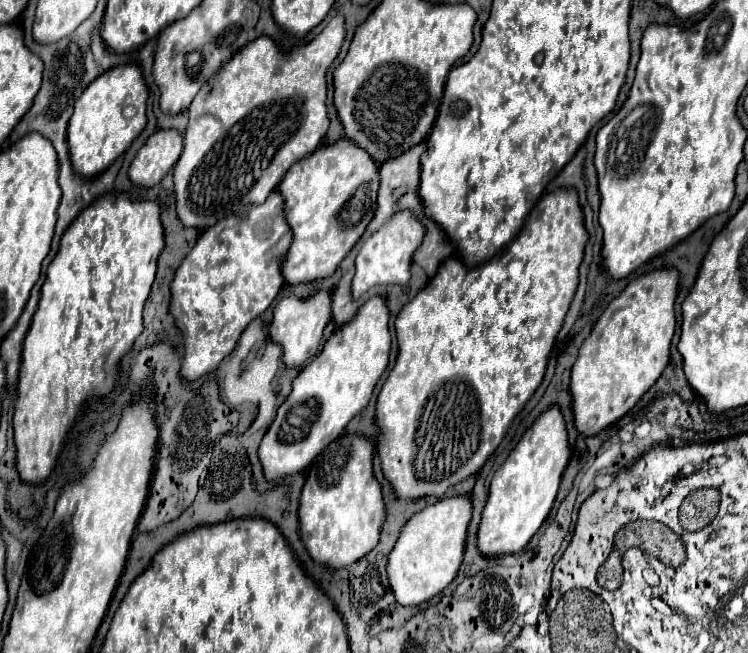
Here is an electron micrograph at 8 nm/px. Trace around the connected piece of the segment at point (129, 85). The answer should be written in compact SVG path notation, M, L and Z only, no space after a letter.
M137 65L113 67L83 91L81 99L75 101L75 111L67 127L71 163L79 175L95 177L103 173L131 145L145 127L147 97L143 71Z

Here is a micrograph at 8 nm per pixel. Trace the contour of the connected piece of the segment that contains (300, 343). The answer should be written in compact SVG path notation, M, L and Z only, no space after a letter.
M317 289L305 299L295 295L279 299L273 309L271 321L271 339L283 347L283 363L287 369L299 367L317 355L317 347L321 343L321 335L325 325L331 321L331 291Z

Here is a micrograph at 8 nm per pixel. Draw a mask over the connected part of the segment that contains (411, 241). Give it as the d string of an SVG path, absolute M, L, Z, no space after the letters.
M399 211L399 215L391 215L383 227L371 235L355 259L355 277L353 277L353 297L361 297L367 289L375 285L405 285L411 277L411 261L417 247L423 243L423 225L415 221L411 211Z

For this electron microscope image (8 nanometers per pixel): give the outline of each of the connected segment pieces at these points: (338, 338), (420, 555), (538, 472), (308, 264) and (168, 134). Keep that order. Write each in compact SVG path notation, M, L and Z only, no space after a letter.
M379 295L371 297L349 323L327 339L323 351L297 375L291 395L277 409L277 417L259 447L267 479L301 473L369 403L373 387L389 363L391 337L387 323L389 309L385 299Z
M467 495L447 497L423 511L415 513L399 533L399 539L389 553L389 583L399 605L415 607L445 591L463 563L467 529L471 523L471 499Z
M559 407L541 413L535 423L523 433L505 463L497 469L489 485L489 499L483 509L477 547L483 555L495 557L519 553L543 525L559 491L561 475L571 459L567 429Z
M343 137L333 145L321 145L311 155L295 163L279 185L279 193L285 197L285 219L293 231L293 243L283 265L283 275L287 283L311 283L325 279L335 273L343 257L351 251L357 239L363 235L365 227L373 219L375 199L379 189L379 165L351 139Z
M157 129L133 159L129 167L131 181L143 187L157 185L167 175L167 171L177 163L181 151L183 137L179 131Z

